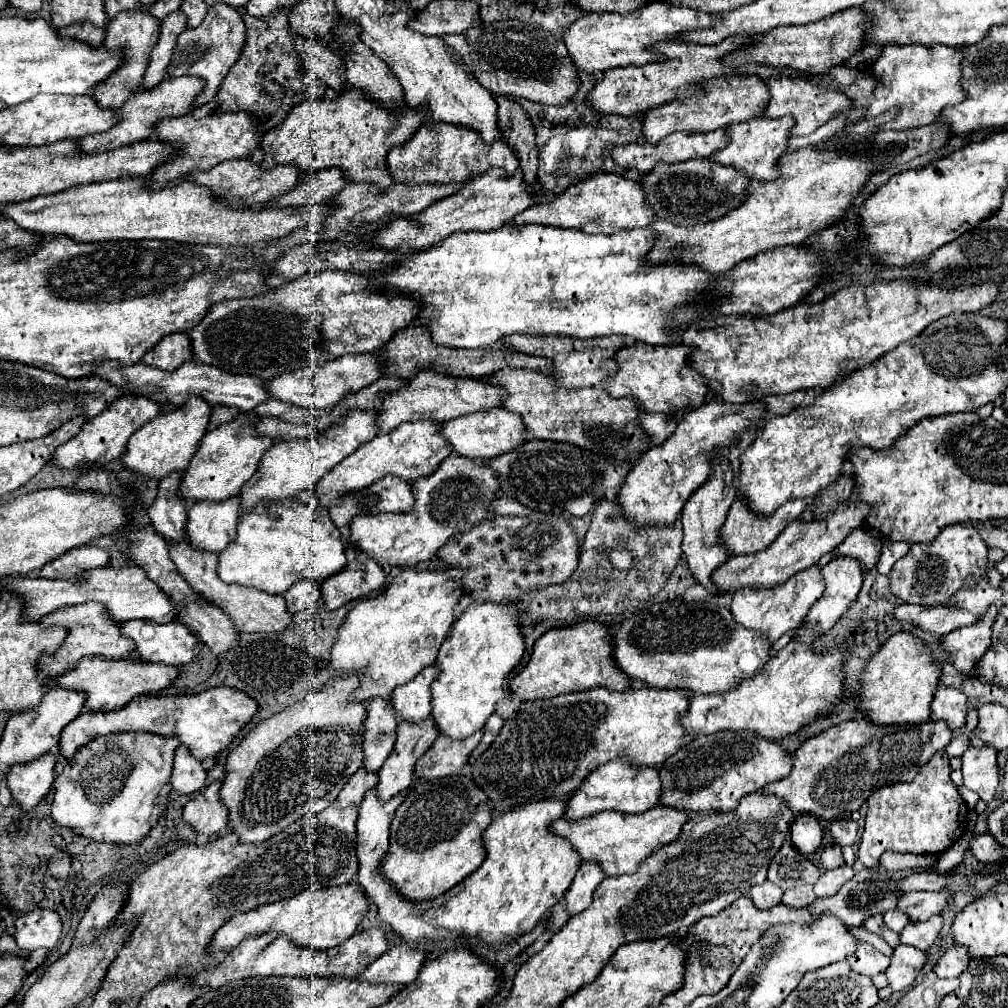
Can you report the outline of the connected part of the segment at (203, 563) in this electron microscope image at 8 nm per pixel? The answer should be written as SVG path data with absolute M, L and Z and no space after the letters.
M181 542L181 546L169 546L171 560L177 564L179 574L189 582L193 590L205 594L213 606L223 610L235 624L239 632L281 632L291 624L291 616L285 610L283 596L269 596L255 588L243 588L237 584L225 584L217 576L217 556L215 554L197 554L197 550L189 550L189 542Z

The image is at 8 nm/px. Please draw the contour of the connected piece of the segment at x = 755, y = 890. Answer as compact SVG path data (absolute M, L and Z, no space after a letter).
M763 882L761 886L753 886L747 890L747 896L759 906L759 908L771 908L775 904L781 902L783 890L779 890L775 884L771 882Z

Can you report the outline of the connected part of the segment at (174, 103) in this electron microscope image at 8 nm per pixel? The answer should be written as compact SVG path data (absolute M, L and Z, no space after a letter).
M179 76L179 78L165 78L151 92L133 94L133 98L129 102L125 102L125 106L119 108L119 122L107 132L93 134L89 138L79 140L79 150L91 152L91 154L101 154L103 150L109 150L109 148L121 148L121 146L129 146L133 142L145 140L153 132L153 126L157 122L161 122L163 118L189 114L193 100L201 92L201 88L203 88L203 80L193 78L193 76Z

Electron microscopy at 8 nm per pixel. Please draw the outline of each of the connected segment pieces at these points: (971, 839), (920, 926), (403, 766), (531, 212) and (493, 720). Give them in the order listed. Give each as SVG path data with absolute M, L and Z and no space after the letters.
M965 832L963 838L967 840L967 850L983 864L999 864L1001 858L1001 846L995 842L991 834L971 834Z
M939 914L931 916L927 922L909 922L899 934L901 944L909 944L909 946L915 946L915 948L927 952L931 948L931 944L935 942L941 926L943 926L943 922L941 922Z
M429 718L421 722L421 726L409 726L409 722L399 724L395 750L377 772L377 798L381 802L391 800L411 786L413 766L421 758L421 754L425 754L425 750L435 742L435 738L437 730L433 730L433 722L429 722Z
M597 172L583 182L569 186L563 194L547 204L535 204L517 214L511 224L545 224L555 228L581 230L585 234L615 234L629 228L647 228L655 220L653 208L645 202L645 190L637 178Z
M491 714L491 716L489 716L489 720L485 722L485 726L483 726L483 740L481 740L481 742L479 742L479 746L473 750L471 760L479 758L479 756L489 748L489 744L493 742L493 738L497 738L497 734L499 734L499 730L501 730L501 726L503 726L503 718L501 718L499 714Z

